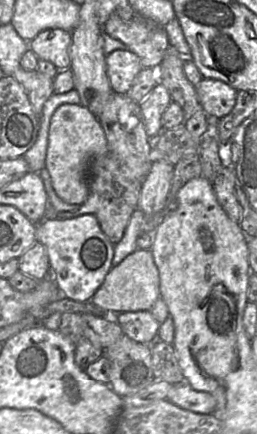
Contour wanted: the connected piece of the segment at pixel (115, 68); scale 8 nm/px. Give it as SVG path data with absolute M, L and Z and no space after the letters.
M115 50L106 55L107 75L114 93L126 95L143 69L139 57L130 50Z

